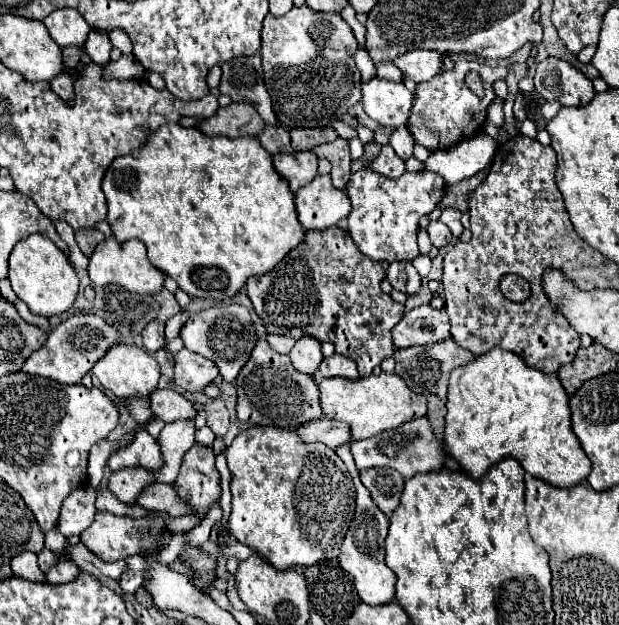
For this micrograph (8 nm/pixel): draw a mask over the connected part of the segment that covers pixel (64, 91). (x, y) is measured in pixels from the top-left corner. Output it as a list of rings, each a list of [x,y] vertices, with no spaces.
[[[62,74],[62,76],[58,76],[58,78],[52,78],[48,84],[50,84],[52,92],[56,92],[56,94],[58,94],[58,98],[60,98],[60,100],[68,102],[68,100],[72,100],[72,98],[74,98],[74,82],[72,82],[72,78],[70,78],[70,76]]]

